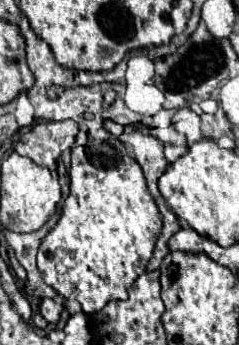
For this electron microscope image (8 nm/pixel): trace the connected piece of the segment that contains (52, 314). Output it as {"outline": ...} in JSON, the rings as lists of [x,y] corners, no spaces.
{"outline":[[[42,300],[40,302],[40,314],[46,318],[46,322],[56,324],[60,318],[60,312],[62,312],[62,306],[56,304],[54,300]]]}

